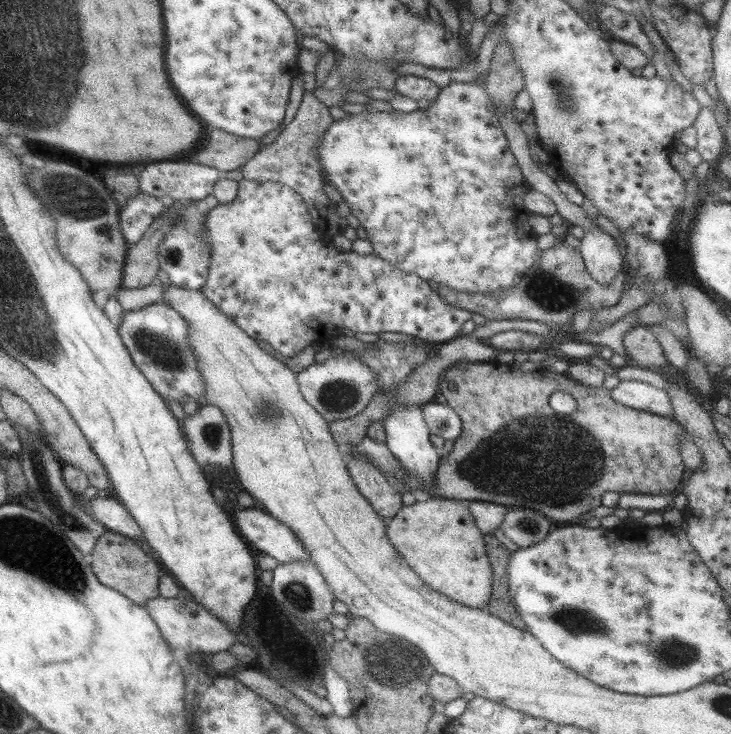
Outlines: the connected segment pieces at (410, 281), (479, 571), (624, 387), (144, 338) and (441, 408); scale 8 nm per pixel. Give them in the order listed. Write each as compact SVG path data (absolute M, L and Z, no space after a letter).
M222 176L216 180L212 195L216 198L218 204L205 213L205 222L203 222L205 230L201 232L201 235L203 235L203 241L209 243L209 266L207 266L207 280L199 288L199 291L217 309L231 318L249 338L253 338L256 341L265 340L281 356L292 357L294 354L299 353L300 350L303 350L305 346L313 344L313 342L327 342L327 339L332 339L341 334L340 331L343 328L347 328L347 330L351 330L354 333L361 332L361 334L375 333L377 335L379 332L401 332L401 334L409 334L409 336L423 341L445 343L457 337L459 330L461 330L460 326L463 326L465 320L471 318L471 313L468 310L446 304L432 289L431 283L417 277L415 274L403 273L401 269L393 267L391 263L381 259L379 255L375 255L375 253L361 255L354 251L341 252L336 250L330 243L320 237L321 234L313 226L311 216L307 206L305 206L305 202L301 200L301 196L279 182L259 182L245 179L240 179L237 182Z
M419 497L412 506L403 506L391 518L385 533L393 549L399 552L403 561L425 585L463 606L485 609L492 592L492 569L484 548L483 534L475 527L468 508L459 506L453 499Z
M635 380L619 381L609 391L609 397L629 408L645 411L651 414L659 414L669 419L674 418L669 395L664 389L655 388L645 382Z
M162 302L139 310L123 310L116 328L133 364L163 400L179 401L179 398L189 396L197 403L205 404L205 384L197 370L195 354L189 346L187 322L180 314Z
M430 401L422 404L421 410L430 434L453 441L461 434L461 419L449 406Z

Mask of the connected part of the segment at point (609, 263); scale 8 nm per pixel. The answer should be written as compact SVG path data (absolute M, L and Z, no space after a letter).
M601 229L584 231L579 241L578 249L585 270L601 285L607 285L619 271L624 269L617 246L615 239Z

